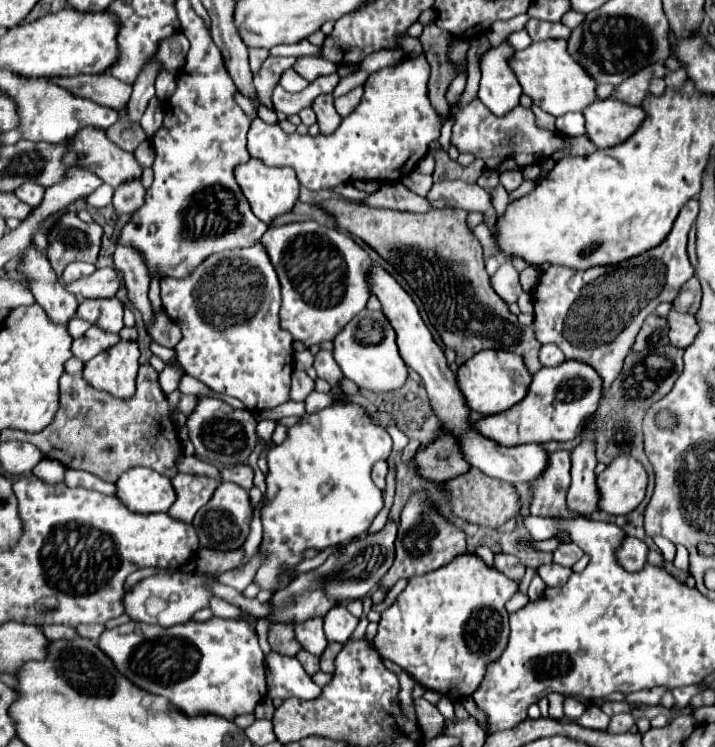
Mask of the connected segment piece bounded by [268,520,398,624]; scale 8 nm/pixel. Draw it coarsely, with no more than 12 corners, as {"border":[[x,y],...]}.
{"border":[[396,526],[354,540],[270,598],[298,624],[376,590]]}

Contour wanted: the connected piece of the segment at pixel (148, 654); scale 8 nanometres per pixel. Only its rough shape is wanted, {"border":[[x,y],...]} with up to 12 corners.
{"border":[[246,616],[126,622],[98,646],[186,714],[266,696]]}

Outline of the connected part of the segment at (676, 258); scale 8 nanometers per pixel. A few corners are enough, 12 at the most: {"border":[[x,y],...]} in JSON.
{"border":[[698,200],[666,242],[618,266],[550,266],[534,332],[604,390],[638,330],[694,276]]}

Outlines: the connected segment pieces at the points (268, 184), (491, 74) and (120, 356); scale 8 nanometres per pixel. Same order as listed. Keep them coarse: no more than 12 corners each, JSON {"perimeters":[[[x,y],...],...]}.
{"perimeters":[[[258,158],[234,178],[252,212],[266,224],[290,212],[298,186],[290,166]],[[508,42],[480,58],[478,98],[496,116],[518,104],[522,88]],[[120,340],[84,364],[84,378],[116,398],[136,392],[140,348]]]}

